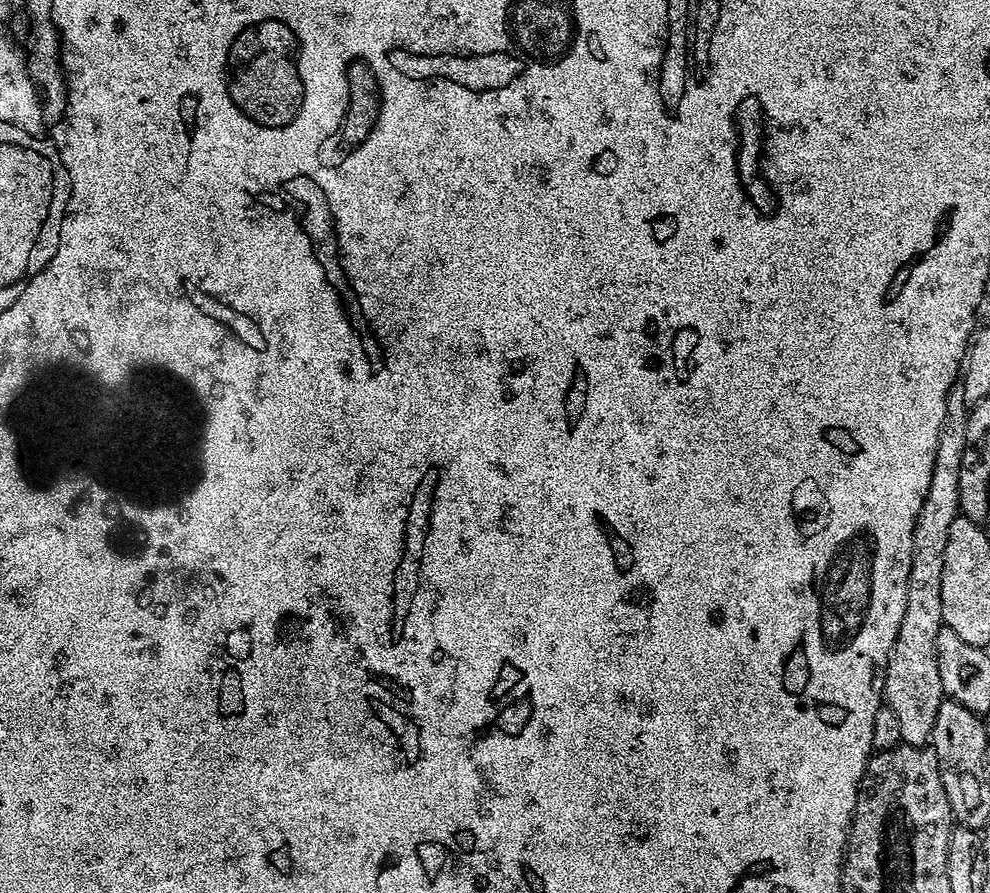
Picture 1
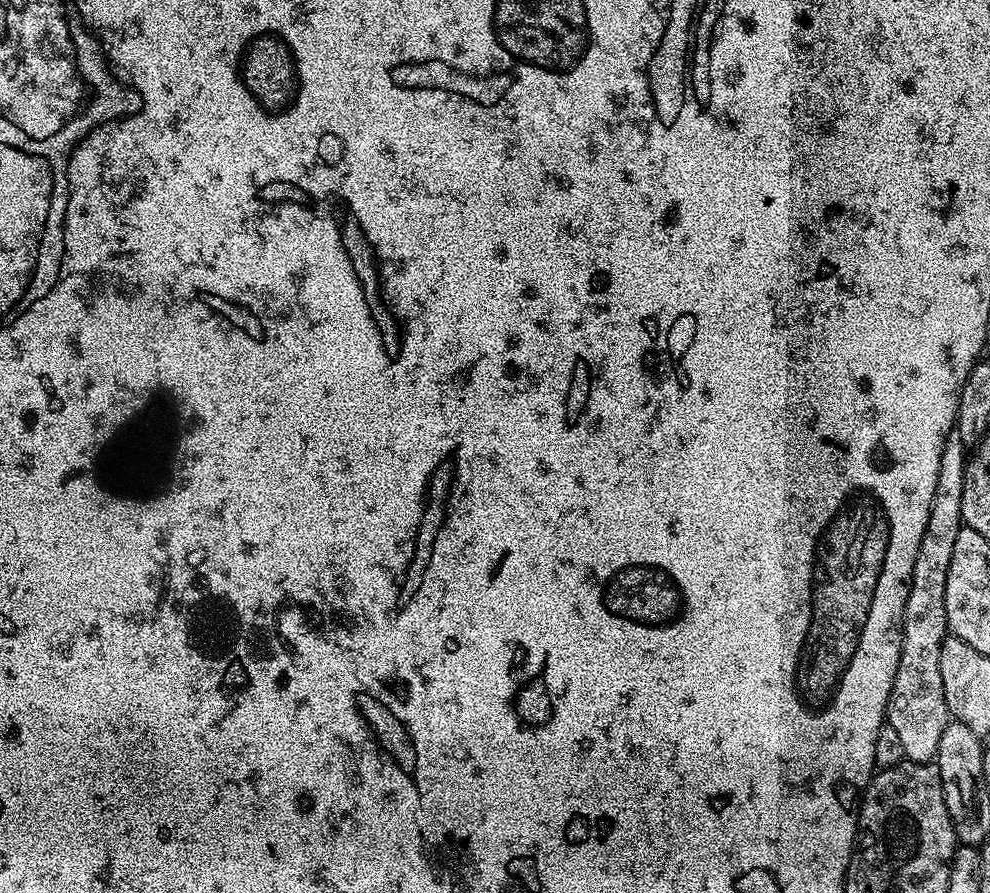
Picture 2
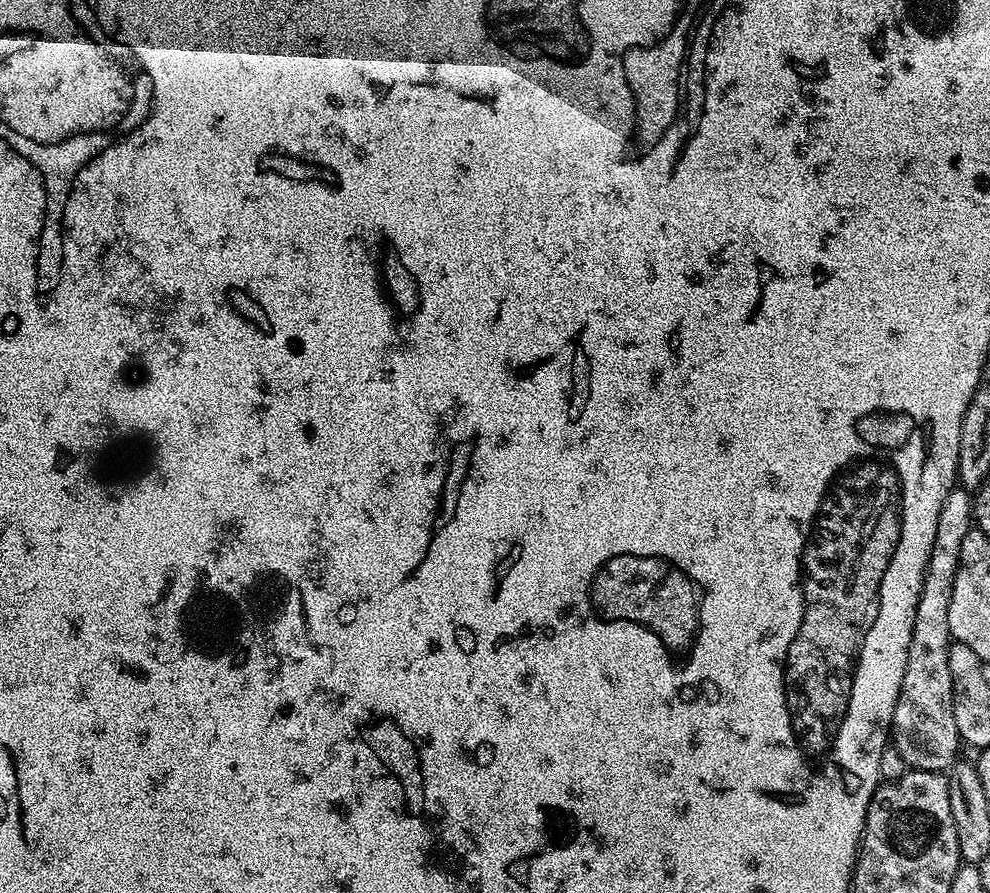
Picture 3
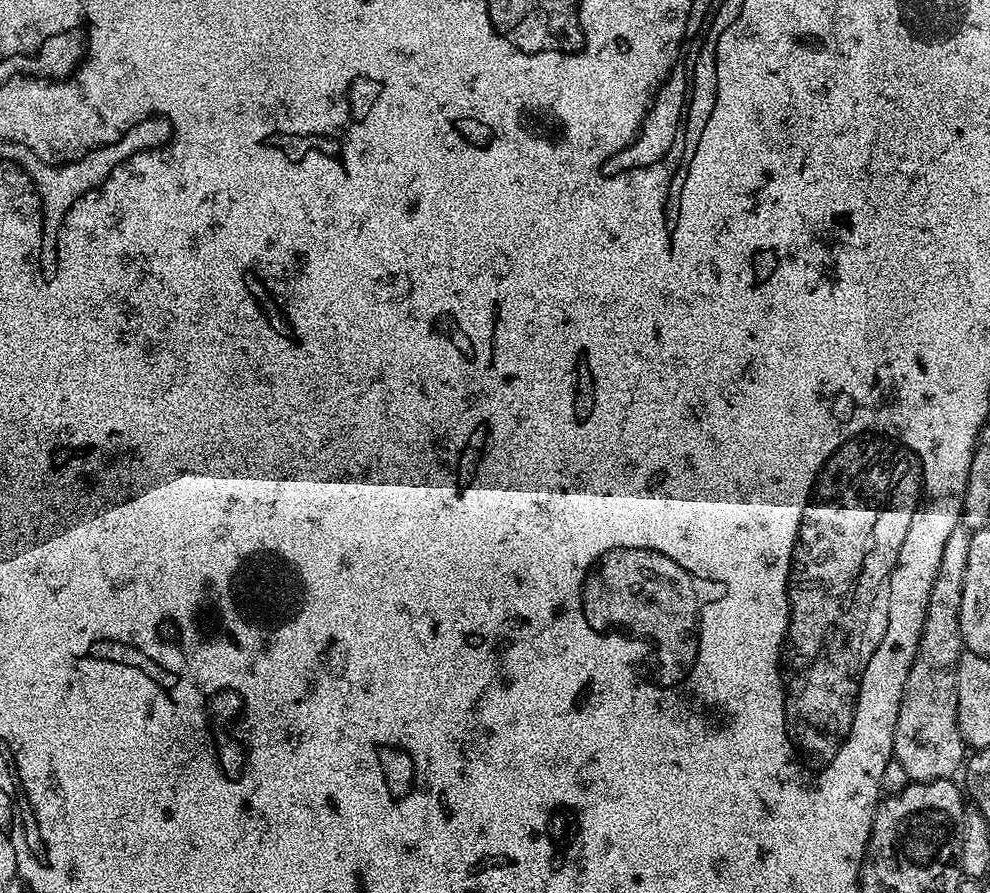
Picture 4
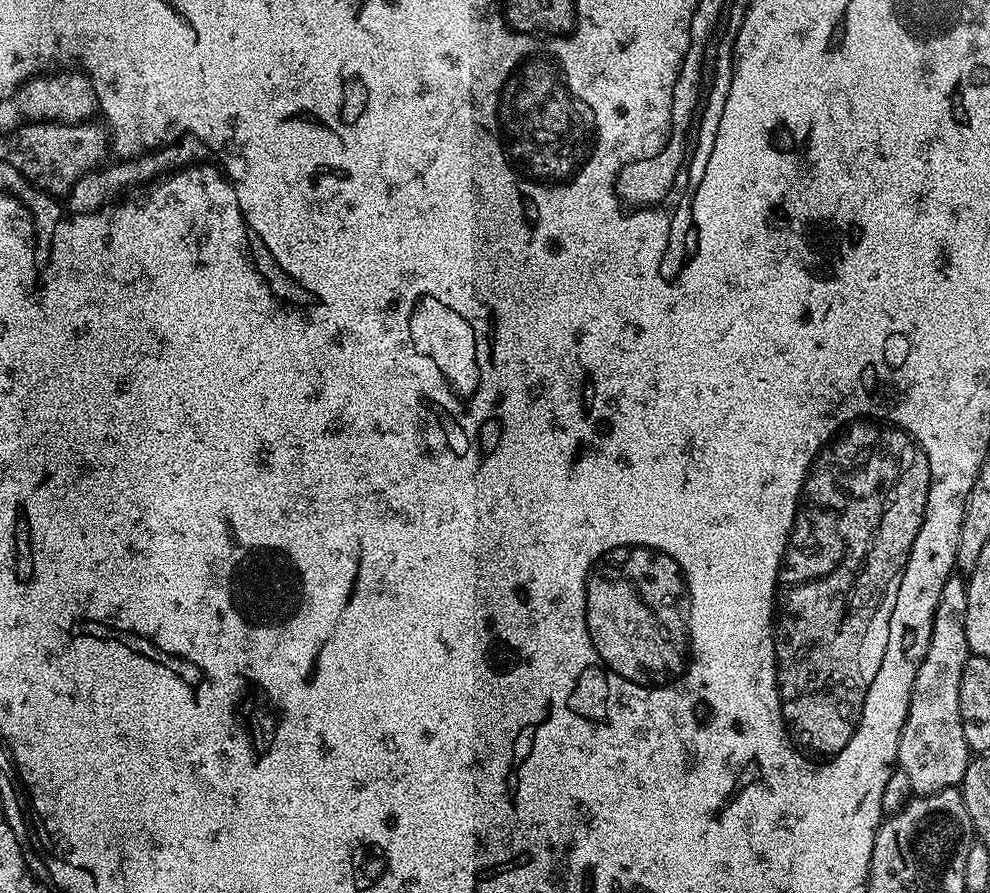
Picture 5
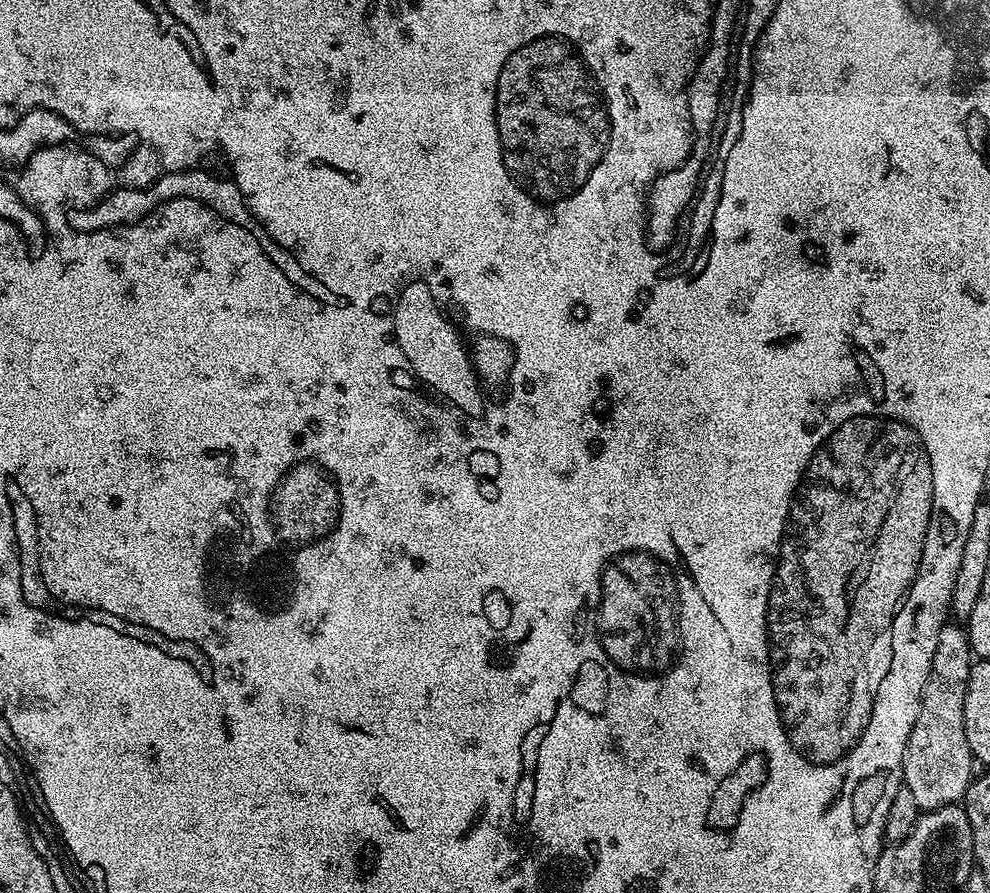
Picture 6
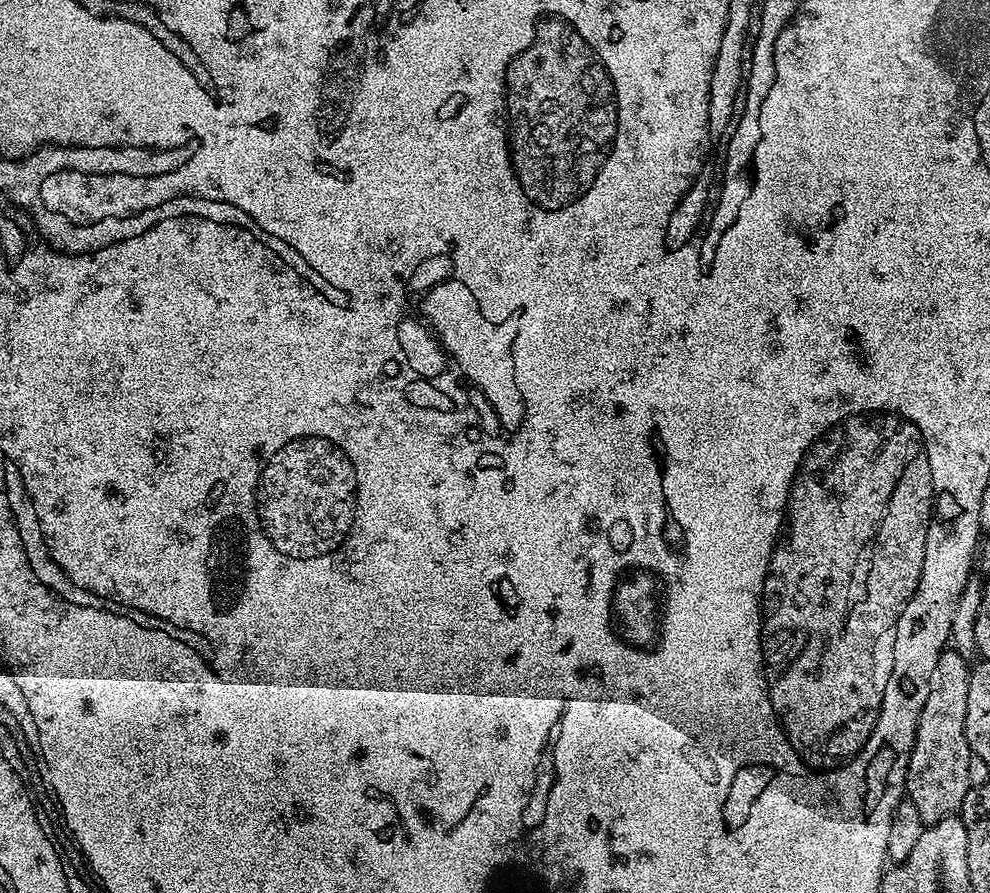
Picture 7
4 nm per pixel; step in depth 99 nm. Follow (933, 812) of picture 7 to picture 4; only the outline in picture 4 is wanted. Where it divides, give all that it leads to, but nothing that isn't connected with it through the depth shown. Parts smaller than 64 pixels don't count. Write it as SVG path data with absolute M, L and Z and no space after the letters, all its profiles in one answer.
M956 527L950 538L946 538L946 546L942 546L942 566L938 566L934 586L930 586L922 638L910 674L906 674L892 750L894 759L902 762L912 782L955 777L966 760L966 745L958 726L956 671L966 651L960 629L960 607L969 554L970 532L964 527Z

